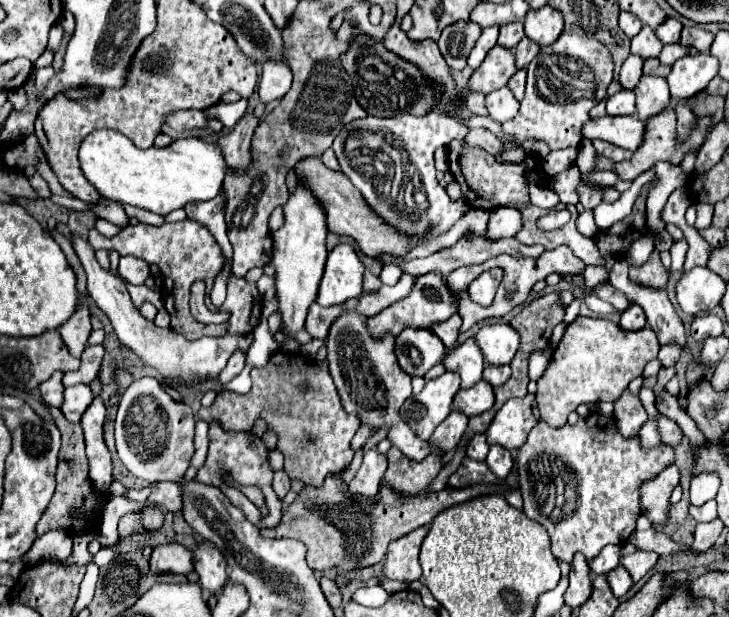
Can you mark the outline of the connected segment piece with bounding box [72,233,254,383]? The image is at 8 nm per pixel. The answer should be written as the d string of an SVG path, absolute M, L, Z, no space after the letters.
M72 233L72 247L88 275L88 293L94 299L94 303L110 317L114 331L118 335L118 339L132 349L146 365L158 369L164 377L174 379L178 383L198 383L198 381L208 381L208 379L216 379L220 375L220 371L226 367L226 361L232 357L234 351L248 351L254 337L252 333L248 335L224 335L224 337L202 337L196 341L186 341L180 333L176 333L174 329L160 329L156 327L152 321L144 319L138 309L132 305L130 295L126 291L124 281L120 281L120 277L116 277L114 273L102 269L94 257L94 249L88 245L88 241L76 233Z

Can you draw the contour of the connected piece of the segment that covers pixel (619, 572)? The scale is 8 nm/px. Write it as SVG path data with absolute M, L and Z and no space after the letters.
M618 565L612 573L608 573L608 583L610 583L610 587L612 587L612 591L614 591L614 595L620 599L630 587L632 587L632 577L630 577L630 573L622 567L622 565Z

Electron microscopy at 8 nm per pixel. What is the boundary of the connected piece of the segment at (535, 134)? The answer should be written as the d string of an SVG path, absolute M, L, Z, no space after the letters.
M562 33L552 45L542 47L540 53L528 65L528 81L526 81L526 95L520 101L520 111L514 119L502 123L502 131L516 137L518 141L524 139L540 139L550 145L552 151L564 147L578 147L580 145L580 129L590 119L588 111L604 99L606 87L612 81L612 55L610 51L596 39L576 33Z

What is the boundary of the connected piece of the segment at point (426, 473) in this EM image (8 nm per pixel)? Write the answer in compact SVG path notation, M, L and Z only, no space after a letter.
M396 447L388 451L388 469L384 479L392 489L404 495L422 493L442 469L442 461L438 453L430 453L424 461L410 461Z

